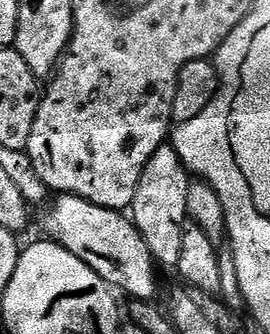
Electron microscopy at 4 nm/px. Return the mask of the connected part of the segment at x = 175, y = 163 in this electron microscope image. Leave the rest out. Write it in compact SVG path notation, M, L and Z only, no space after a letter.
M165 144L150 156L150 160L146 160L146 168L142 168L142 176L134 192L134 200L130 207L132 223L136 225L136 230L151 252L153 263L161 267L164 265L175 268L178 256L182 253L182 236L189 221L186 212L186 188L189 181L188 169L176 155L175 148L171 144Z

